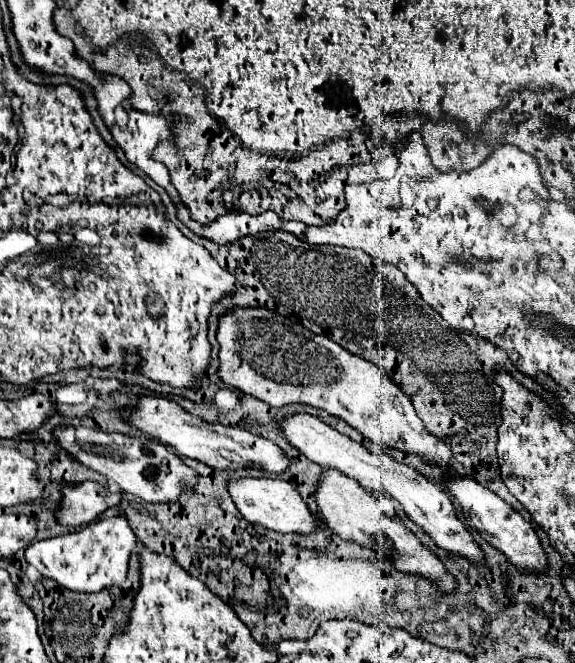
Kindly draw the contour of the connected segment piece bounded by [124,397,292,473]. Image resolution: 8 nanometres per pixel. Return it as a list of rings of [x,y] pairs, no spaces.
[[[140,397],[138,405],[134,409],[128,409],[124,419],[136,429],[140,429],[146,437],[156,437],[164,445],[170,445],[172,449],[176,449],[180,455],[198,459],[214,469],[236,471],[242,467],[256,467],[272,473],[284,473],[292,463],[292,459],[274,441],[254,435],[240,427],[206,423],[200,417],[194,417],[192,413],[184,411],[178,403],[166,397]]]

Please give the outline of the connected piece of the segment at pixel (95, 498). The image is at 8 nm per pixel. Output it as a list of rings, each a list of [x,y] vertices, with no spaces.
[[[86,481],[82,485],[62,487],[62,505],[56,519],[70,527],[80,527],[96,521],[106,509],[122,501],[122,491],[116,487]]]

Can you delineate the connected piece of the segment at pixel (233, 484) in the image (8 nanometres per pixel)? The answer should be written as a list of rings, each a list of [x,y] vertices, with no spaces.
[[[238,479],[230,481],[228,491],[232,495],[232,501],[240,509],[246,521],[264,525],[272,531],[280,533],[300,533],[300,535],[310,535],[318,531],[320,527],[320,517],[314,515],[300,493],[286,481],[280,479]]]

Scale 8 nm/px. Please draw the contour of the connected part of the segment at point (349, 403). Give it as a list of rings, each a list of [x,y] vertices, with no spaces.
[[[238,307],[220,317],[218,343],[218,375],[234,389],[266,401],[276,409],[290,403],[324,409],[382,449],[400,449],[404,453],[420,455],[444,471],[454,467],[452,449],[446,447],[442,439],[426,431],[422,419],[412,407],[412,401],[390,379],[390,375],[382,367],[348,353],[328,337],[316,335],[274,311],[262,307]]]

